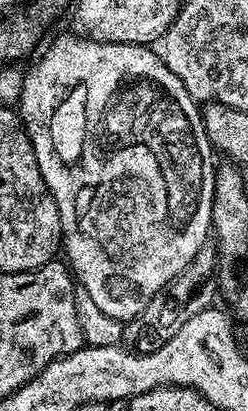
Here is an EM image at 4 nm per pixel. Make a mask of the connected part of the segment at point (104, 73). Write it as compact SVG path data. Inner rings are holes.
M70 36L59 38L43 54L43 59L23 78L22 94L17 103L17 113L23 119L29 140L33 144L33 152L37 156L37 164L41 168L41 176L57 204L57 212L61 216L62 249L69 269L82 293L105 316L113 316L120 320L136 318L154 298L166 291L172 280L197 256L199 249L209 241L211 229L211 213L213 212L213 196L215 195L216 155L209 136L205 132L205 124L200 103L189 96L185 84L169 72L162 57L154 54L151 46L137 44L121 44L120 42L94 42L92 38Z

